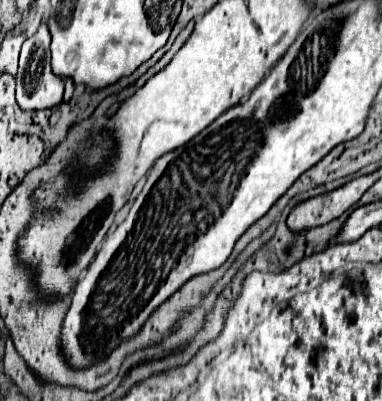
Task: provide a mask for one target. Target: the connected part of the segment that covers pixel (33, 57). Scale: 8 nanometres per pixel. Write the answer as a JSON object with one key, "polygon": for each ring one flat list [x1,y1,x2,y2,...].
{"polygon":[[42,24,38,28,38,32,32,38,28,38,22,46,20,66,18,66,18,74,16,74,16,102,20,104,22,110,46,110,46,108,54,108,62,102,64,82,50,68,48,46,50,46,50,32,48,32,46,24]]}

